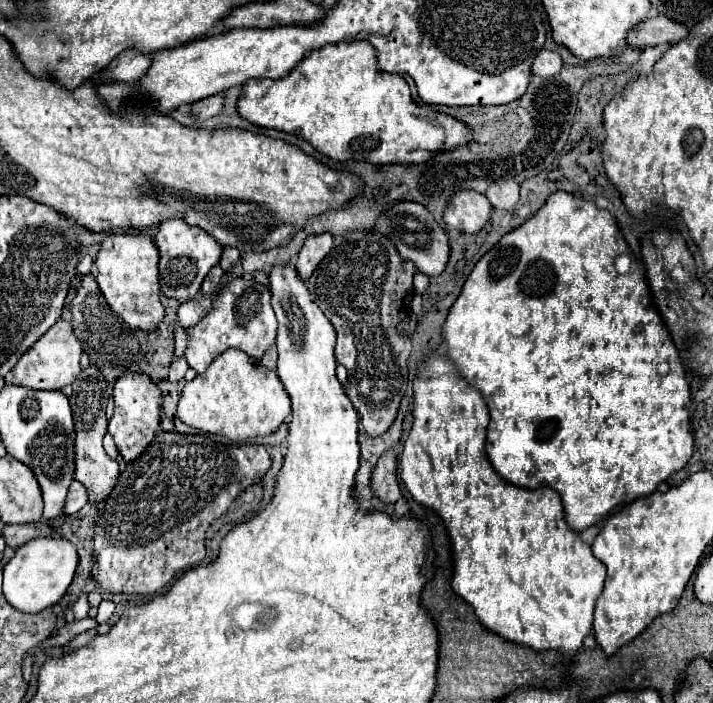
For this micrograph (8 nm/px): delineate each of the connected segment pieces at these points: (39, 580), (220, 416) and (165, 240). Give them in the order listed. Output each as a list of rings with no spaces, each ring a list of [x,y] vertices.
[[[35,538],[19,546],[15,556],[3,568],[3,594],[13,608],[23,612],[41,612],[57,604],[73,582],[77,570],[77,550],[65,538]]]
[[[225,350],[203,374],[185,384],[177,414],[187,426],[243,442],[275,432],[289,418],[291,400],[275,370],[265,368],[245,352]]]
[[[165,220],[159,224],[159,234],[155,236],[155,244],[159,248],[159,284],[161,292],[167,298],[175,298],[179,302],[193,300],[201,288],[207,272],[219,264],[221,246],[205,234],[201,228],[193,228],[183,220]]]

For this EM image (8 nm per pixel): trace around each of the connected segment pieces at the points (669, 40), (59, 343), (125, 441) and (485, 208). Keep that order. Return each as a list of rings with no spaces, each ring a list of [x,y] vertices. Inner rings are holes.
[[[653,14],[649,20],[641,22],[641,26],[629,32],[629,44],[633,48],[659,46],[659,44],[677,44],[689,36],[689,28],[673,22],[665,16]]]
[[[57,320],[53,324],[53,330],[33,346],[27,354],[23,354],[17,362],[17,366],[5,376],[5,384],[25,386],[31,390],[61,390],[67,384],[73,384],[77,374],[81,372],[79,358],[81,358],[81,344],[77,342],[77,336],[67,320]]]
[[[123,372],[121,378],[115,380],[113,388],[113,400],[115,400],[115,412],[113,418],[109,420],[109,432],[115,438],[117,450],[123,456],[125,462],[131,462],[149,446],[153,436],[159,430],[159,420],[161,420],[161,390],[157,384],[139,372]]]
[[[461,190],[453,196],[451,206],[445,210],[445,224],[463,234],[477,234],[491,218],[493,206],[485,194]]]

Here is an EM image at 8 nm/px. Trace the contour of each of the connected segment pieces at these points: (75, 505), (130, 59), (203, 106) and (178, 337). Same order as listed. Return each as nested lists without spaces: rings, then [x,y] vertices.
[[[75,480],[75,482],[69,486],[65,512],[67,512],[67,514],[75,514],[75,512],[79,512],[85,504],[87,504],[87,488],[83,488],[83,484],[79,484],[79,482]]]
[[[137,48],[123,50],[113,62],[103,70],[103,82],[137,82],[141,80],[153,62],[153,54],[141,52]]]
[[[223,94],[207,96],[207,98],[203,98],[201,102],[191,104],[191,112],[193,112],[195,118],[199,118],[199,120],[207,120],[207,118],[211,118],[211,116],[221,114],[221,110],[223,110],[223,100],[225,100]]]
[[[177,326],[175,328],[175,356],[177,354],[183,354],[185,352],[185,344],[189,342],[189,336],[187,336],[187,332],[181,328],[181,326]]]

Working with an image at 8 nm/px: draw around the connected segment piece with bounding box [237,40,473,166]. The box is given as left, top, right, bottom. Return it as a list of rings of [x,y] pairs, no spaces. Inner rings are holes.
[[[365,40],[323,46],[323,50],[315,50],[305,56],[305,60],[281,80],[261,78],[245,82],[243,94],[237,100],[237,110],[245,120],[257,126],[305,138],[315,150],[337,162],[361,160],[371,164],[425,164],[433,152],[455,150],[473,140],[473,130],[465,122],[447,114],[431,116],[431,108],[415,104],[405,78],[379,70],[375,50]]]

